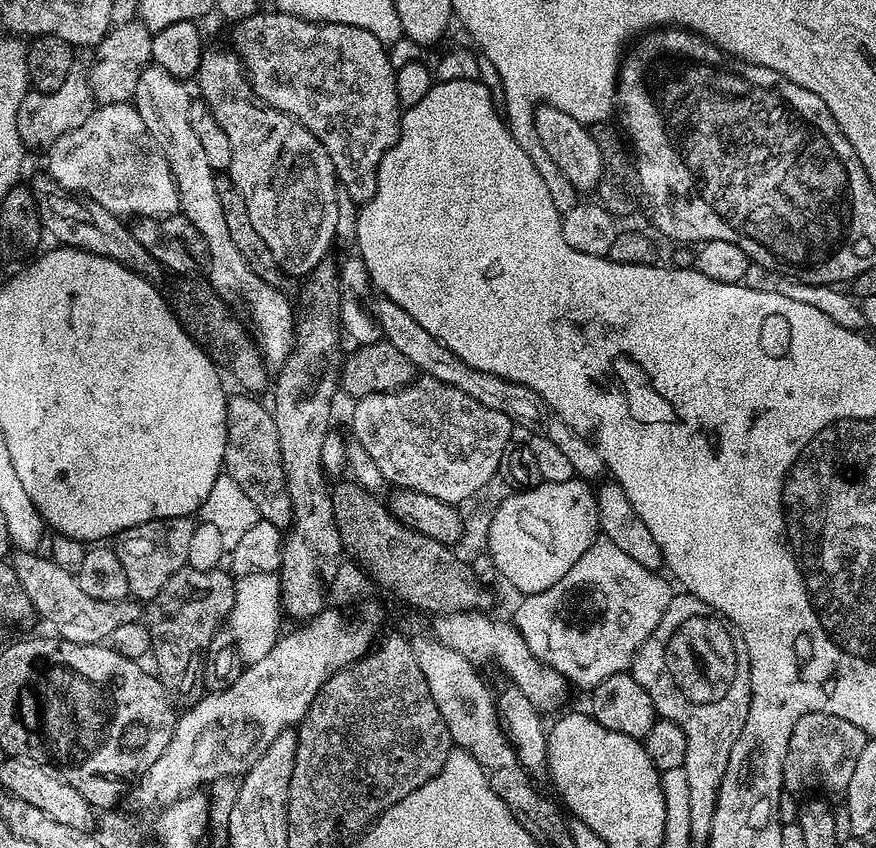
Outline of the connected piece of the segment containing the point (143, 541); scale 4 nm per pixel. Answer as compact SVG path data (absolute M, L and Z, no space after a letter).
M175 516L130 526L114 537L118 562L122 562L122 570L126 570L128 591L137 601L155 601L166 582L170 582L170 578L174 578L178 570L189 567L187 554L190 538L193 537L197 525L192 516Z

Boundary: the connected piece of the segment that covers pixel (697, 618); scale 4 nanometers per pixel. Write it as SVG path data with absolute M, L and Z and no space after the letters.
M687 594L673 595L662 622L632 659L630 675L650 694L657 717L682 726L686 734L686 779L694 790L720 787L730 750L749 727L750 658L742 634L706 602Z

